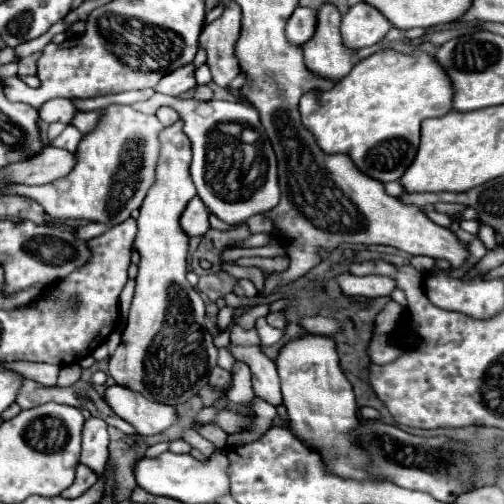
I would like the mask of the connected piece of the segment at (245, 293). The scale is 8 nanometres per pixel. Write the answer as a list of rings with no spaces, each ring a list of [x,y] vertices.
[[[242,279],[242,281],[238,281],[238,285],[234,287],[234,293],[236,293],[238,297],[254,297],[254,295],[256,295],[256,287],[252,285],[252,281]]]

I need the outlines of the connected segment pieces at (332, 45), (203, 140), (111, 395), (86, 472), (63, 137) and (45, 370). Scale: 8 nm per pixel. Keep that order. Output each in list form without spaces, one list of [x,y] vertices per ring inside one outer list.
[[[326,3],[318,11],[318,25],[316,33],[306,45],[302,45],[304,51],[304,65],[310,69],[310,73],[340,81],[344,75],[350,73],[354,67],[354,49],[348,49],[340,35],[340,13],[334,5]]]
[[[155,93],[146,101],[132,103],[132,109],[155,114],[160,106],[172,107],[184,121],[184,133],[192,141],[192,181],[198,197],[206,203],[210,213],[228,225],[246,221],[252,215],[270,211],[278,205],[280,189],[276,177],[276,157],[252,105],[240,101],[196,101],[178,99]]]
[[[122,385],[108,387],[104,393],[104,401],[120,419],[128,421],[140,435],[160,433],[176,421],[174,407],[148,401],[140,393]]]
[[[78,465],[78,467],[76,467],[76,479],[74,479],[74,483],[62,493],[62,497],[64,497],[64,499],[74,499],[74,497],[86,493],[96,481],[98,481],[98,475],[96,475],[96,473],[90,473],[90,469],[84,469],[84,465]]]
[[[68,125],[54,141],[52,141],[52,147],[62,147],[62,149],[68,149],[68,151],[76,151],[78,149],[78,143],[82,139],[82,133],[74,127],[74,125]]]
[[[12,361],[12,363],[4,363],[6,369],[10,371],[18,371],[30,379],[36,379],[42,385],[56,385],[60,367],[56,365],[46,365],[46,363],[28,363],[28,361]]]

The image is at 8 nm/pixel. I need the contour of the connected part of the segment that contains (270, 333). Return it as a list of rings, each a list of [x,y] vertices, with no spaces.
[[[260,317],[256,320],[255,329],[258,331],[258,335],[260,335],[262,345],[274,345],[274,343],[280,341],[280,337],[282,337],[282,331],[270,327],[264,317]]]

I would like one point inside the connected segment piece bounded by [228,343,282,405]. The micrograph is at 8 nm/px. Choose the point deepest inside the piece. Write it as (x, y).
(265, 381)

